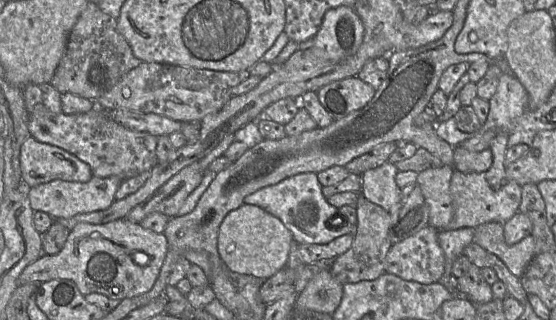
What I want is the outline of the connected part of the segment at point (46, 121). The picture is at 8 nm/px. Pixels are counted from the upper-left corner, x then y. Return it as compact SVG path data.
M98 108L80 114L28 114L28 130L36 140L54 145L75 155L91 168L93 176L117 176L122 181L151 171L158 163L157 137L147 132L129 129Z

